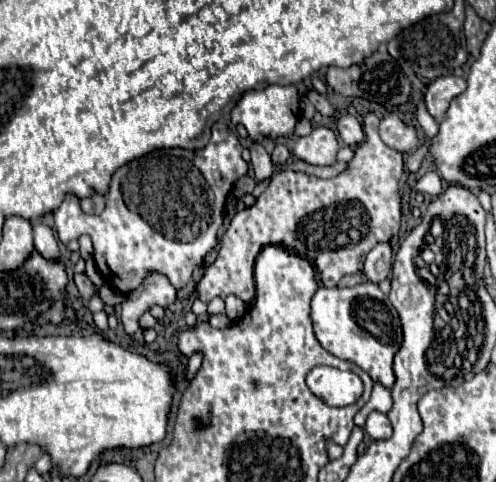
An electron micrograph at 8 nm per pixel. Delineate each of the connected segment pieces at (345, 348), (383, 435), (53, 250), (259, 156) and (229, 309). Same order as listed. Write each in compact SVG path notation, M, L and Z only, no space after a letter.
M370 281L354 287L332 289L322 285L312 297L310 317L316 339L328 353L356 363L362 371L366 371L372 377L372 381L378 381L388 389L394 385L392 357L400 347L402 327L396 309L378 285L372 285Z
M372 411L368 415L368 421L366 421L366 433L372 437L372 439L388 439L392 435L392 425L388 421L386 415L378 413L378 411Z
M34 223L33 238L36 249L46 257L46 259L58 259L60 251L58 251L58 241L54 237L54 231L46 225L46 223Z
M252 143L250 155L252 155L252 169L254 169L254 175L256 175L256 181L270 179L272 173L274 173L274 165L272 165L266 149L260 143Z
M229 295L224 299L225 302L225 312L230 319L238 319L244 315L246 311L246 303L240 301L236 295Z

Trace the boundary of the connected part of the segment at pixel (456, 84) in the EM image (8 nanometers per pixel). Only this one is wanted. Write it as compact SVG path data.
M446 75L446 77L438 77L436 81L432 81L428 85L426 91L426 107L428 113L436 119L442 121L444 113L448 111L448 105L454 97L458 97L460 93L464 93L466 89L466 81L462 77L454 77L454 75Z

